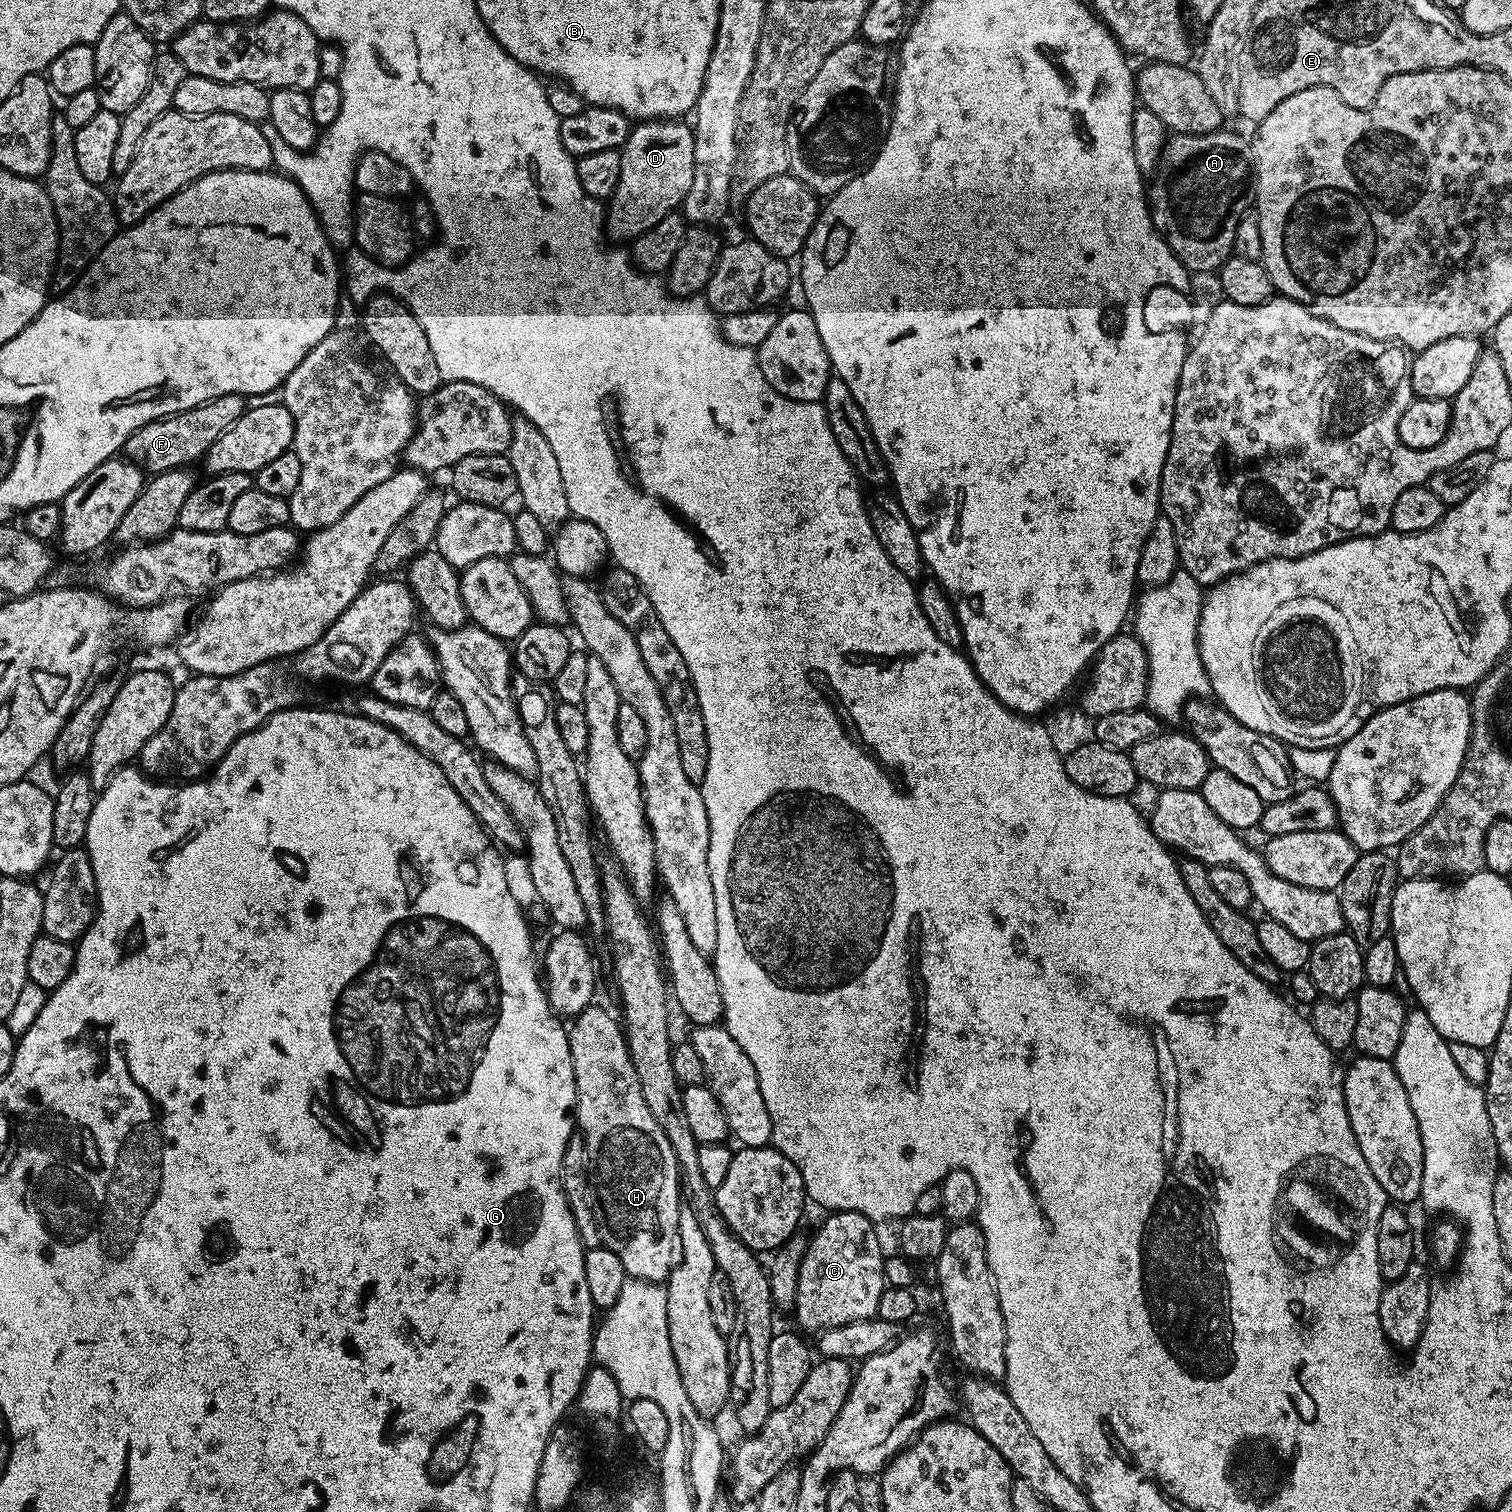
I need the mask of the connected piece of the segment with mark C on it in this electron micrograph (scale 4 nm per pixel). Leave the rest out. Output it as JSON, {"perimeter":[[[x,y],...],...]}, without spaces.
{"perimeter":[[[832,1212],[820,1224],[820,1229],[807,1241],[804,1256],[798,1270],[798,1288],[794,1315],[804,1328],[819,1334],[826,1328],[842,1326],[846,1322],[870,1320],[876,1316],[878,1298],[882,1298],[886,1287],[884,1282],[884,1262],[886,1252],[880,1249],[877,1225],[857,1212]]]}

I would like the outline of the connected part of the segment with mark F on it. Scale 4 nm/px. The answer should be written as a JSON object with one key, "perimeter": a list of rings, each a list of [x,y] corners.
{"perimeter":[[[226,394],[185,412],[146,422],[146,426],[130,434],[122,449],[123,455],[148,474],[195,465],[195,460],[196,463],[203,461],[210,446],[214,446],[214,442],[218,442],[218,438],[222,438],[222,434],[226,434],[226,430],[230,430],[230,426],[234,426],[238,418],[242,418],[245,410],[245,397]]]}

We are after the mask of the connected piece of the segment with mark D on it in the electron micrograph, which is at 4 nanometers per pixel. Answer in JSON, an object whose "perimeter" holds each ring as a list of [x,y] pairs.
{"perimeter":[[[661,118],[659,120],[645,120],[637,123],[631,129],[623,148],[619,149],[622,170],[618,174],[618,186],[614,186],[614,194],[606,202],[604,226],[613,241],[631,242],[636,240],[650,226],[655,226],[666,214],[677,211],[683,205],[686,194],[690,194],[690,185],[694,183],[694,138],[695,131],[688,128],[676,118]]]}

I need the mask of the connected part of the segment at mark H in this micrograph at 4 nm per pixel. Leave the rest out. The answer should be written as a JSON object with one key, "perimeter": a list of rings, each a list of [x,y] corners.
{"perimeter":[[[589,1006],[586,1010],[582,1010],[571,1021],[570,1027],[567,1029],[568,1045],[570,1046],[570,1058],[574,1066],[574,1082],[576,1083],[576,1106],[574,1109],[574,1124],[584,1137],[582,1143],[584,1145],[584,1154],[586,1157],[586,1175],[595,1199],[598,1203],[595,1205],[596,1218],[598,1220],[598,1234],[603,1247],[614,1250],[614,1254],[618,1254],[618,1259],[624,1267],[625,1277],[633,1280],[649,1280],[651,1284],[658,1284],[667,1281],[668,1276],[672,1272],[672,1266],[678,1259],[678,1214],[682,1207],[682,1177],[680,1175],[680,1165],[676,1162],[676,1155],[670,1146],[670,1138],[666,1138],[666,1134],[662,1130],[662,1126],[658,1126],[658,1122],[654,1122],[654,1114],[650,1114],[650,1106],[646,1106],[646,1098],[642,1098],[642,1086],[638,1082],[638,1074],[634,1070],[634,1062],[628,1053],[628,1044],[624,1040],[624,1029],[621,1021],[616,1020],[604,1008],[596,1008],[597,1006]]]}

